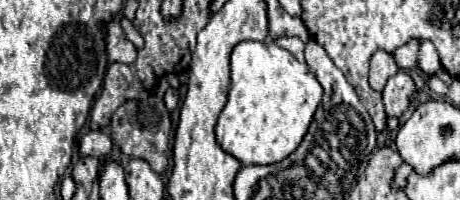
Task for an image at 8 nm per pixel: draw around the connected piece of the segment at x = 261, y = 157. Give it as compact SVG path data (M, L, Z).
M273 40L239 42L231 54L229 98L215 126L217 142L241 164L281 162L301 144L321 96L323 88L307 64L301 64Z

